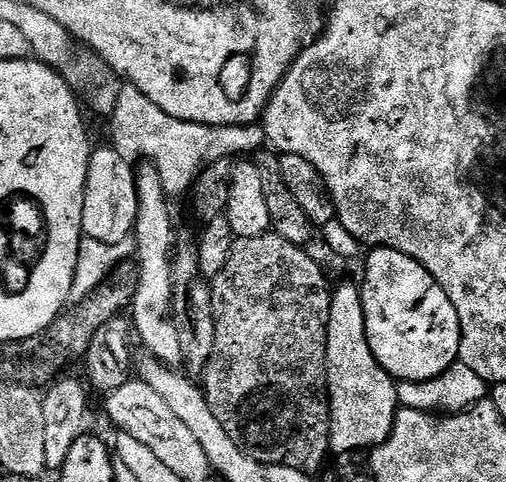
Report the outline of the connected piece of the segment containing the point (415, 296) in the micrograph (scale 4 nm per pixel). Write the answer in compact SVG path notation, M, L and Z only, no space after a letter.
M398 254L392 257L392 268L396 273L409 271L411 275L417 276L413 279L401 298L402 304L390 302L385 306L385 321L387 326L382 331L384 355L389 366L404 374L404 381L409 384L426 382L429 378L437 378L443 372L450 369L460 361L461 346L465 336L463 318L454 298L445 290L444 286L431 276L423 275L425 270L422 264L405 256Z

